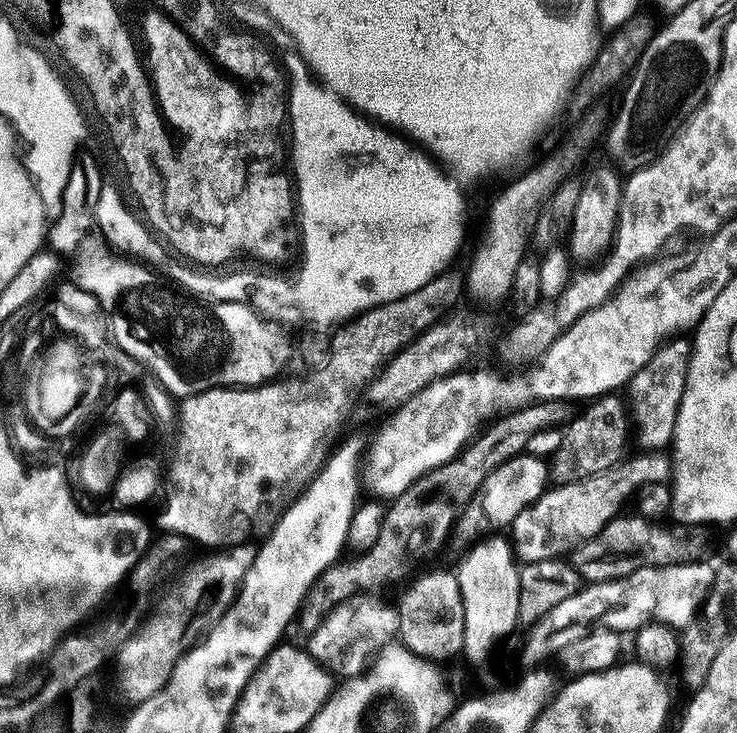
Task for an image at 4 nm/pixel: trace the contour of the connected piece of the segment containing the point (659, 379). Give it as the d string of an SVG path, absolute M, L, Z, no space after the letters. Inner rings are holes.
M669 338L660 345L660 349L653 354L650 362L646 362L644 369L627 385L630 416L634 421L634 436L635 439L636 436L640 439L640 444L644 447L641 449L664 450L660 448L667 449L671 445L691 357L691 339ZM630 395L632 395L632 400Z

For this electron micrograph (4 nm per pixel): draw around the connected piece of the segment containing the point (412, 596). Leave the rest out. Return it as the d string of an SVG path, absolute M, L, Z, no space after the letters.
M434 570L422 575L400 596L399 643L430 662L444 660L464 647L465 606L461 586L453 571Z

